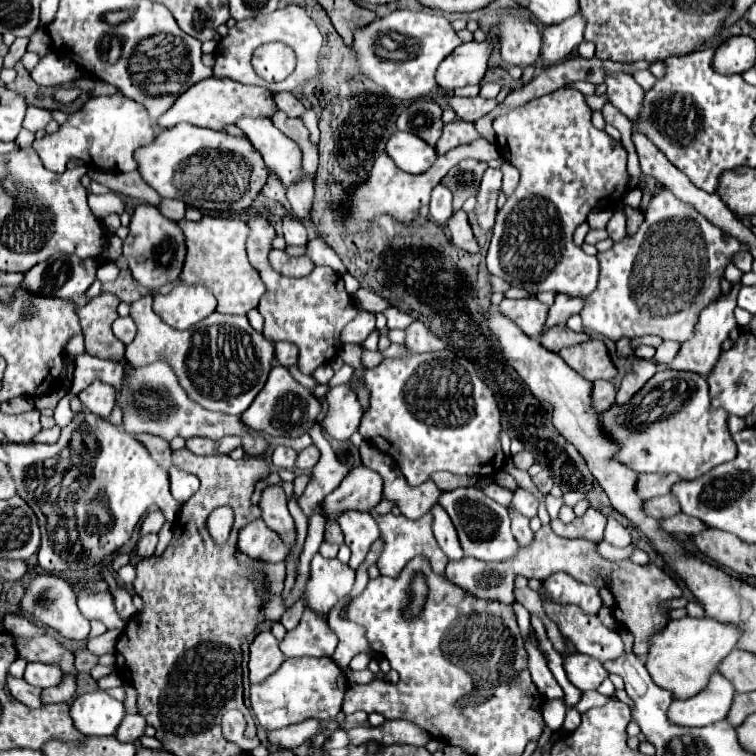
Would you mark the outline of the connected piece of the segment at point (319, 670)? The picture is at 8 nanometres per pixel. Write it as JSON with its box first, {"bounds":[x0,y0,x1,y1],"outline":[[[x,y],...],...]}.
{"bounds":[249,658,345,732],"outline":[[[287,658],[281,668],[265,682],[251,686],[249,698],[257,722],[267,732],[271,732],[291,724],[299,724],[307,718],[335,718],[341,712],[345,690],[345,674],[331,658]]]}

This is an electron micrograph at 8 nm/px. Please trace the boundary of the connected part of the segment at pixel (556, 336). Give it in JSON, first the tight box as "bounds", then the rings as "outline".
{"bounds":[541,324,589,352],"outline":[[[565,324],[563,326],[553,326],[553,328],[549,328],[547,332],[543,332],[543,336],[541,336],[541,344],[547,348],[547,350],[551,350],[551,352],[559,352],[561,348],[567,348],[567,346],[575,346],[575,344],[581,344],[581,342],[585,342],[585,340],[589,340],[589,336],[585,334],[585,332],[573,332],[571,328],[567,328]]]}

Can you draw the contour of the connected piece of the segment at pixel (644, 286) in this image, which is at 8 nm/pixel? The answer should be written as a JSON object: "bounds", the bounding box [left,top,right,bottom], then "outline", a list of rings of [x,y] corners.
{"bounds":[581,188,749,342],"outline":[[[661,188],[643,212],[645,220],[635,234],[627,234],[621,242],[615,242],[607,252],[599,252],[597,260],[601,264],[601,274],[597,288],[585,296],[585,306],[581,310],[581,320],[585,332],[601,334],[613,342],[621,338],[635,338],[645,334],[655,334],[663,340],[685,342],[693,338],[699,312],[713,304],[721,294],[721,280],[727,264],[739,252],[749,252],[749,246],[741,244],[735,236],[725,234],[715,224],[709,224],[691,204],[677,200],[669,188]]]}

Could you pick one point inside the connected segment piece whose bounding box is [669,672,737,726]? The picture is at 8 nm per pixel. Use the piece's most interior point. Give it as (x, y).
(714, 703)

